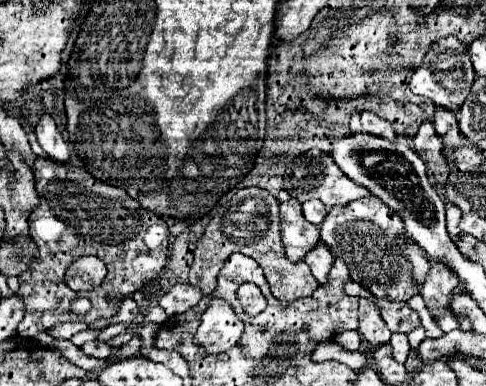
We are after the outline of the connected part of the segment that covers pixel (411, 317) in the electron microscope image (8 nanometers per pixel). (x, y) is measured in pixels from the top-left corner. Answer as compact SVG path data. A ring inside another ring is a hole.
M377 300L377 308L381 312L381 318L385 320L387 328L391 332L405 332L409 334L419 326L419 316L415 310L411 310L405 302L391 302L391 300Z

